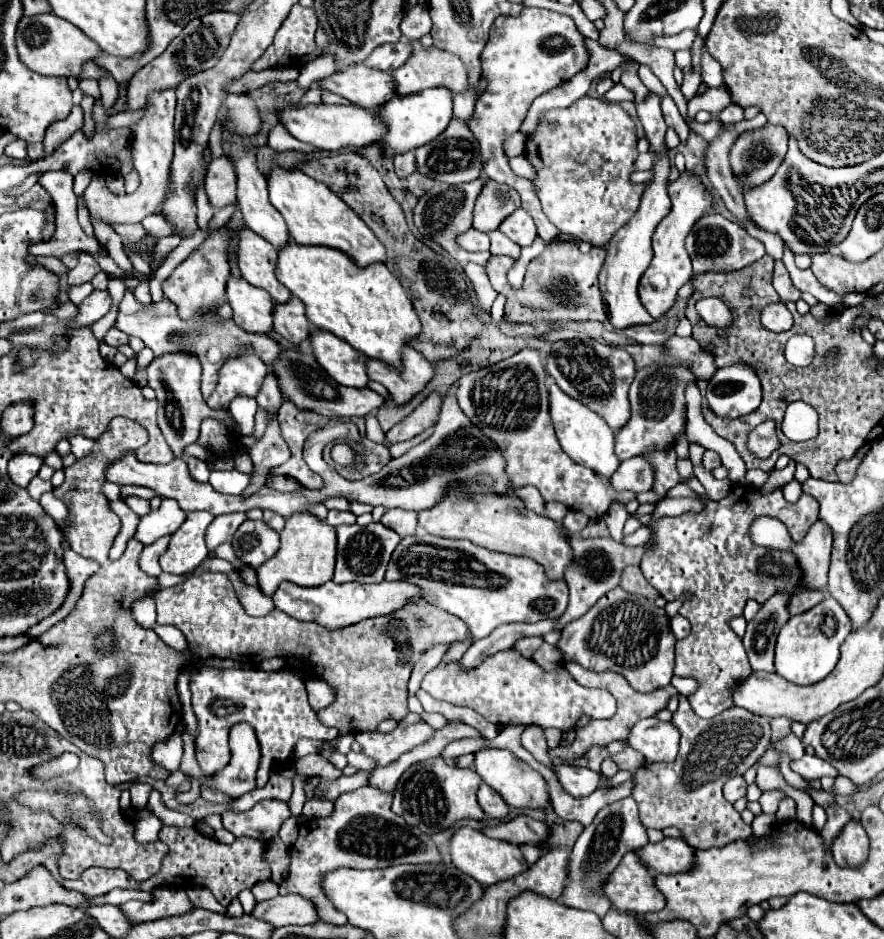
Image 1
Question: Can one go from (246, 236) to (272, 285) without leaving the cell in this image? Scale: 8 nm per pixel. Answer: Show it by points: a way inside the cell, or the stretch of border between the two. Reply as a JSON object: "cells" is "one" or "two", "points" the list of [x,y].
{"cells":"one","points":[[252,263]]}

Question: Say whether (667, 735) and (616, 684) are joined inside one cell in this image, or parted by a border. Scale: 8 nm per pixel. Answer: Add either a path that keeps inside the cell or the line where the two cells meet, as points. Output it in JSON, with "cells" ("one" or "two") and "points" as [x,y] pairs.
{"cells":"two","points":[[627,740],[631,729],[634,727],[636,723],[638,723],[638,721],[640,721],[641,719],[650,718],[654,716]]}

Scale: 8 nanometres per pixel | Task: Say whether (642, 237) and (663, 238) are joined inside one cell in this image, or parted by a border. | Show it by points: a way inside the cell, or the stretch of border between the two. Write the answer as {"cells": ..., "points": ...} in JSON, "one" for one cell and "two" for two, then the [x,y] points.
{"cells":"two","points":[[642,277],[653,259],[652,238],[656,232],[656,227],[670,212],[672,208],[671,200]]}

